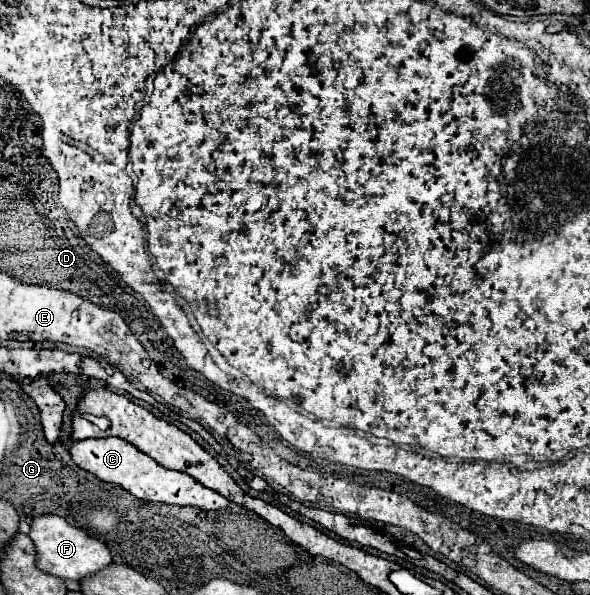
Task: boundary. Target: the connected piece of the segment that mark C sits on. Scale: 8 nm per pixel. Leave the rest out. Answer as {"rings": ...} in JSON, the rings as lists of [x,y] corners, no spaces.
{"rings":[[[104,437],[104,439],[84,439],[76,441],[70,449],[72,459],[78,467],[94,473],[98,479],[120,485],[122,489],[130,491],[134,497],[154,503],[166,503],[166,505],[180,505],[180,507],[196,507],[200,511],[218,511],[226,509],[230,503],[216,491],[200,485],[194,477],[182,471],[170,471],[158,465],[152,457],[136,449],[124,439],[116,437]]]}

